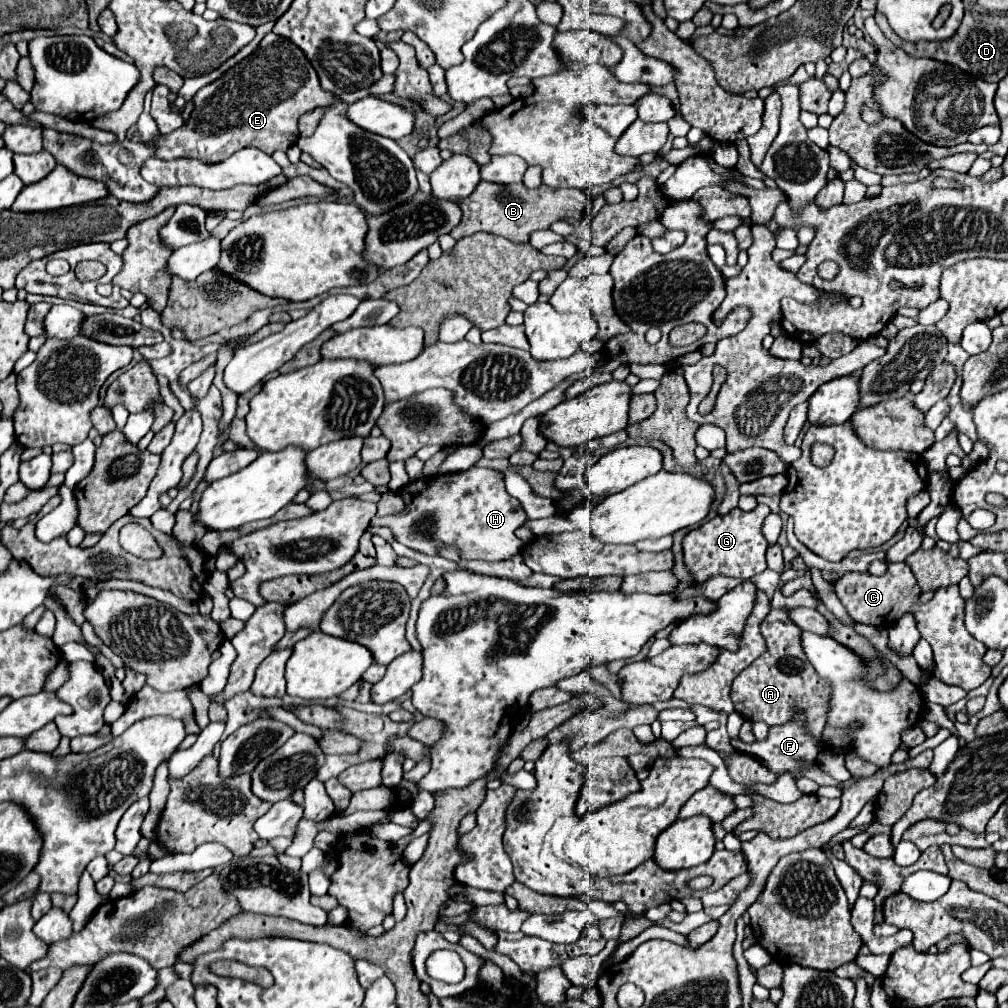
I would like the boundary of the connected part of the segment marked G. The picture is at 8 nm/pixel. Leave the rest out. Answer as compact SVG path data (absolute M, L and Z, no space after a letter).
M759 504L753 512L743 512L735 508L727 516L715 516L713 520L691 530L683 540L685 564L693 574L693 584L703 584L715 574L725 574L733 578L751 578L767 568L765 550L767 540L761 532L761 524L771 510Z

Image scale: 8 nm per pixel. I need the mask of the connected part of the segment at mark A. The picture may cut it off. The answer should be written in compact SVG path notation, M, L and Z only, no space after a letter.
M771 610L767 620L761 624L761 634L765 638L767 650L763 652L765 656L759 656L751 666L747 666L733 682L731 686L731 698L735 704L735 712L739 712L745 720L763 720L769 726L785 724L791 720L793 710L801 708L801 712L807 716L809 732L813 736L821 736L825 728L825 718L827 718L827 704L831 702L831 688L827 688L827 680L817 676L815 668L809 664L803 648L801 648L801 630L789 620L787 616L789 610Z

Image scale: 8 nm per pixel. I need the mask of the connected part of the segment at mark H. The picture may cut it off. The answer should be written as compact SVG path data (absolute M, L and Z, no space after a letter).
M469 468L465 472L455 472L455 474L435 474L435 476L423 476L419 480L407 482L403 488L397 492L405 508L403 512L383 516L383 518L372 519L369 523L372 526L387 526L395 540L421 552L427 556L439 556L439 548L453 546L459 550L459 554L465 560L487 560L487 562L497 562L497 560L507 560L515 554L521 552L523 542L515 536L515 530L527 520L525 510L521 508L519 500L511 498L503 486L503 476L497 470L491 468Z

